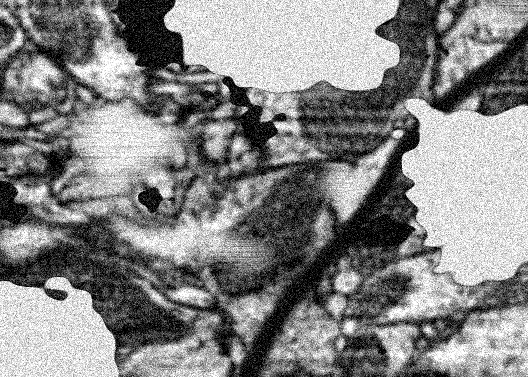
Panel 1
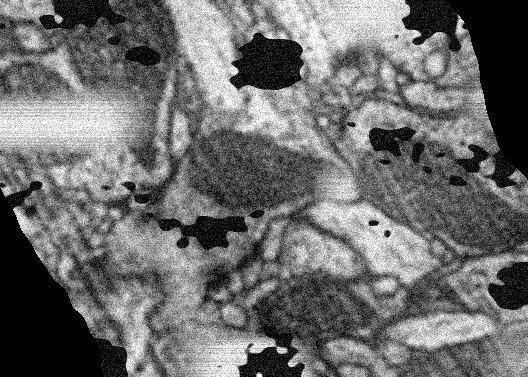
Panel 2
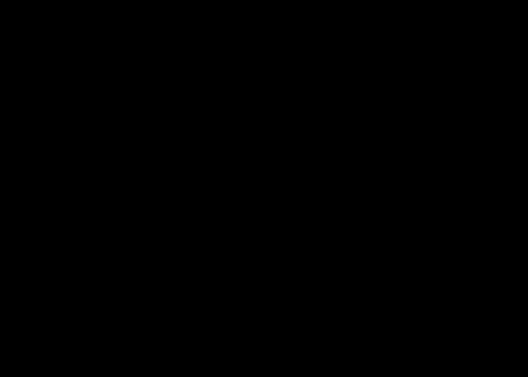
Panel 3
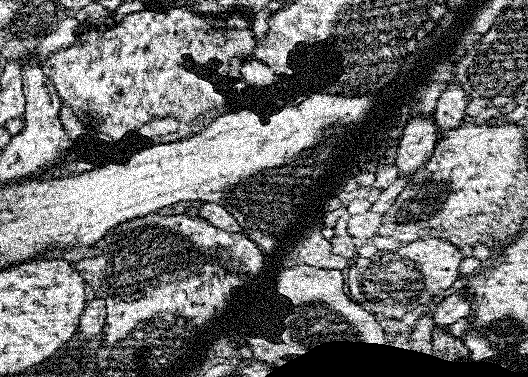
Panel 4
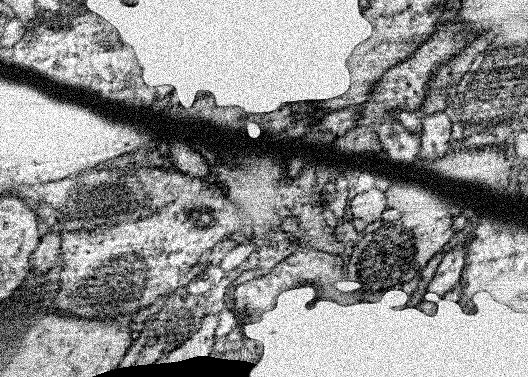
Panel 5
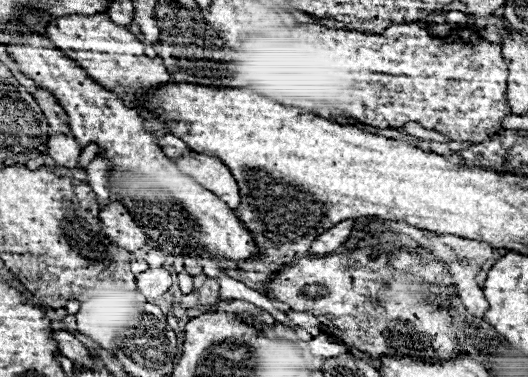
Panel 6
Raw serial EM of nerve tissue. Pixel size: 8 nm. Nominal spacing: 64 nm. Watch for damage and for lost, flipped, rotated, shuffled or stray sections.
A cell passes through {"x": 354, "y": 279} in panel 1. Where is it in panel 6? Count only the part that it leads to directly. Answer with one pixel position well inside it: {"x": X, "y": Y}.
{"x": 153, "y": 282}

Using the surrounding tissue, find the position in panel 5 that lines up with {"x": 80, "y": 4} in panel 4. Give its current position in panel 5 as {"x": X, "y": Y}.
{"x": 30, "y": 8}

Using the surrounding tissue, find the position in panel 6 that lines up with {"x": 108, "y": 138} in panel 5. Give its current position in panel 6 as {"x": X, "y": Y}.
{"x": 415, "y": 207}

